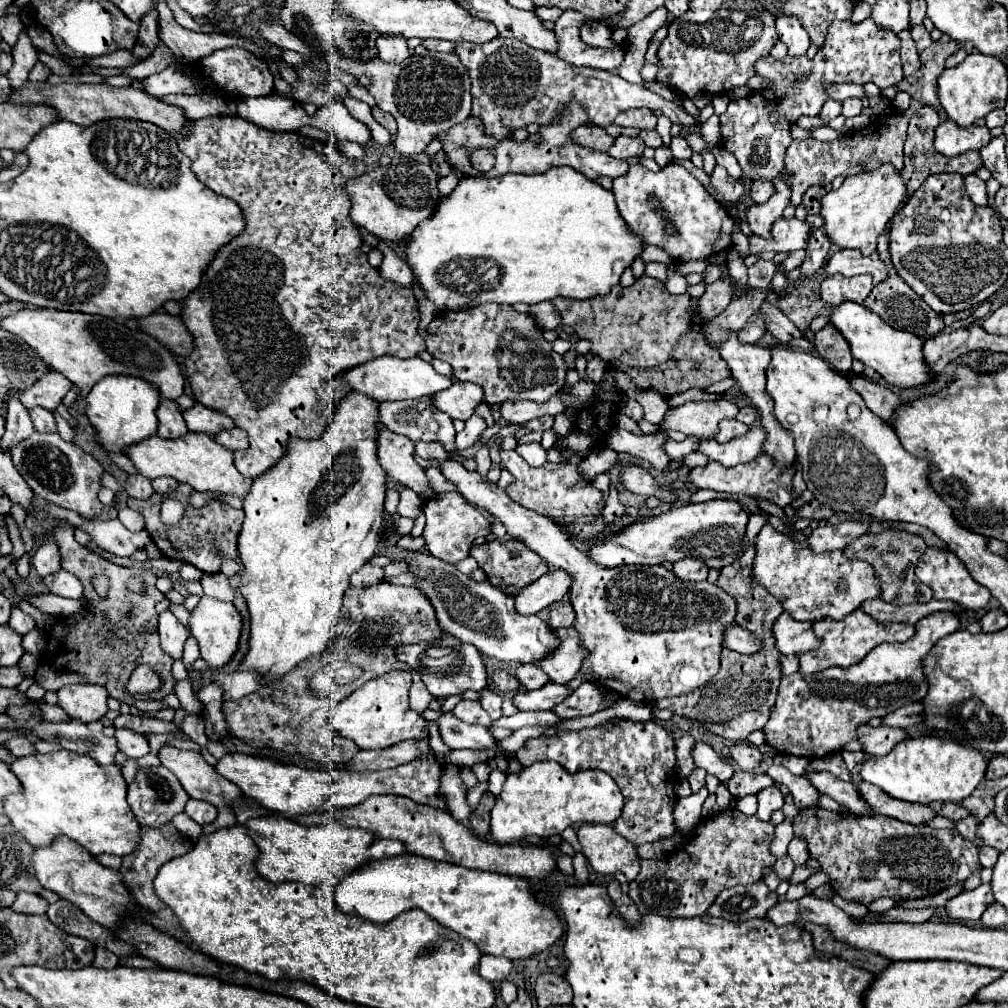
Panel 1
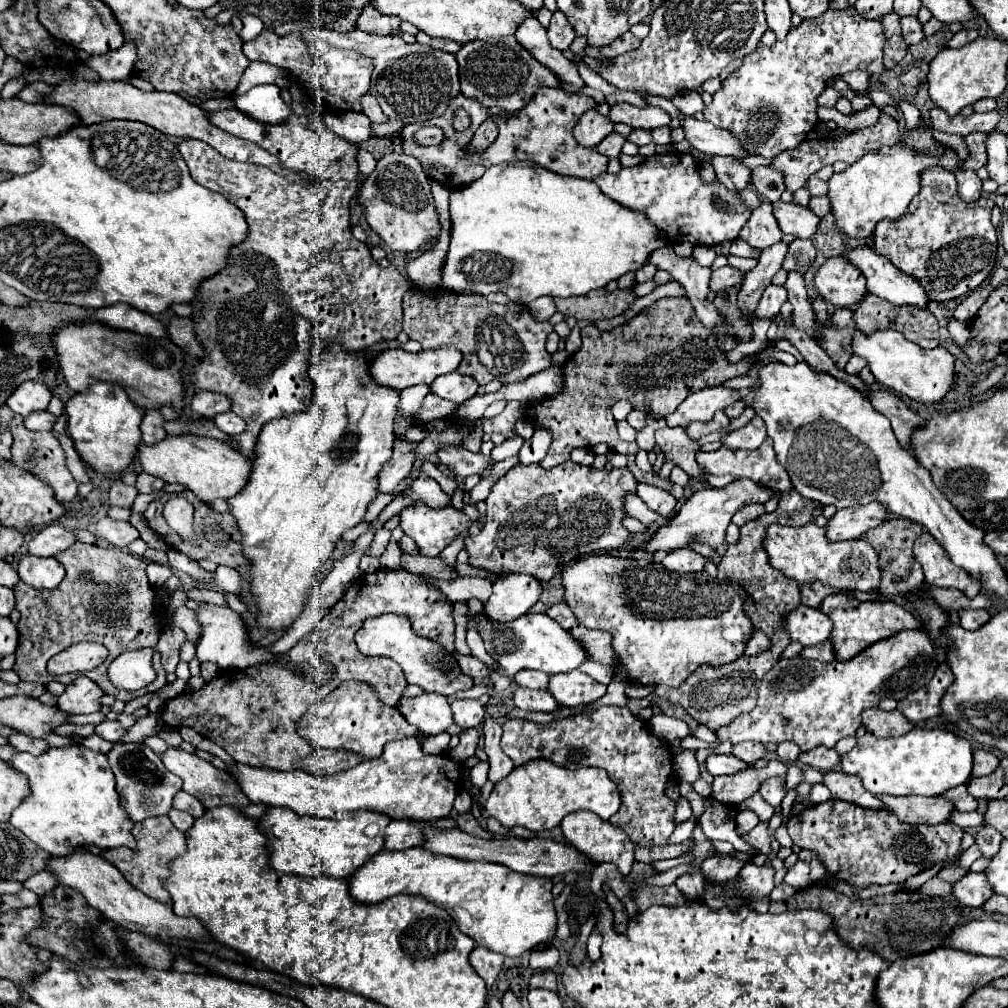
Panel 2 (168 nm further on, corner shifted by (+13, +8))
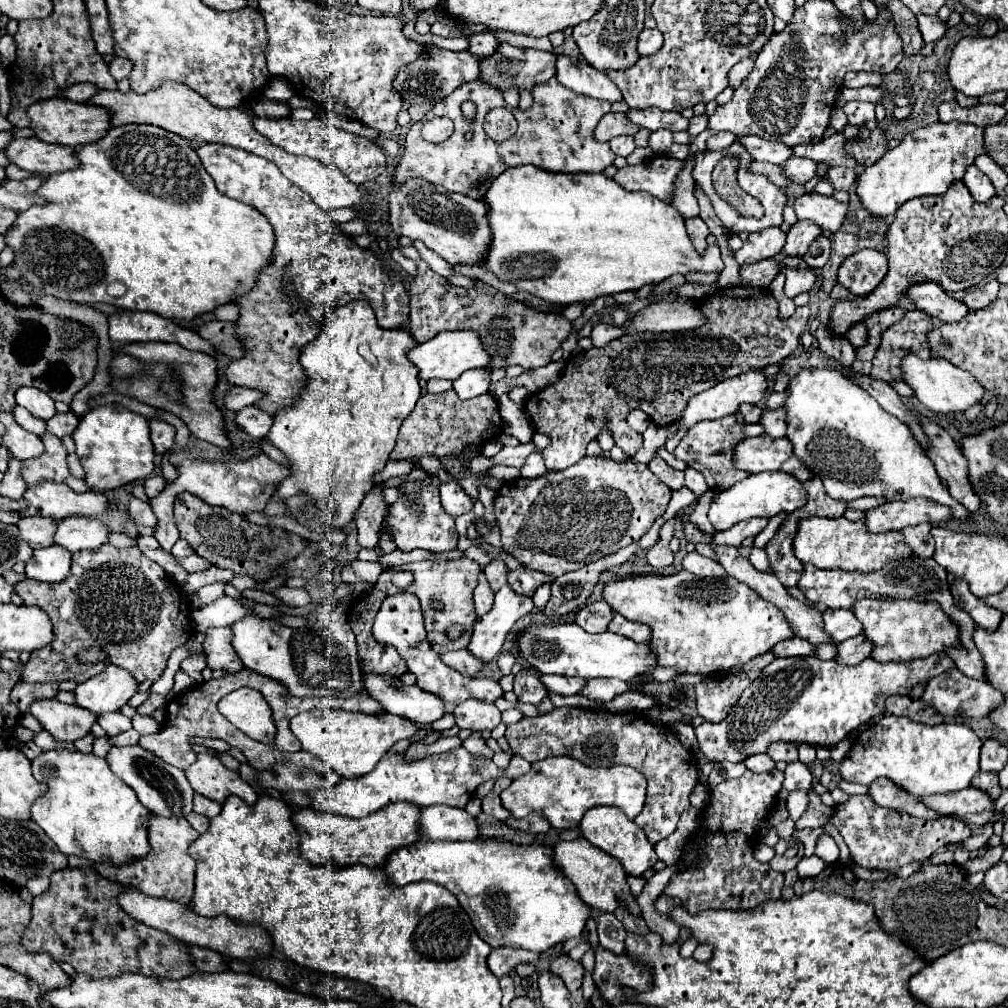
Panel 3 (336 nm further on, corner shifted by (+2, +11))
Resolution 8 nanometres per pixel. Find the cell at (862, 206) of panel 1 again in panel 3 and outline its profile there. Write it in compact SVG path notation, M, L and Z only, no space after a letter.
M932 123L928 127L906 133L898 147L890 149L880 157L872 167L866 167L856 179L856 195L860 197L862 207L872 217L890 217L898 211L902 203L922 195L940 195L956 179L962 179L968 165L980 153L986 153L984 147L984 129L968 123Z

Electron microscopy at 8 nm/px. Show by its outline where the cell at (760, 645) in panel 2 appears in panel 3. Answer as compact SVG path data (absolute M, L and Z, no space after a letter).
M792 637L792 639L786 639L782 643L776 643L772 653L776 657L792 657L792 655L812 655L814 647L810 643L806 643L806 639L798 639L798 637Z

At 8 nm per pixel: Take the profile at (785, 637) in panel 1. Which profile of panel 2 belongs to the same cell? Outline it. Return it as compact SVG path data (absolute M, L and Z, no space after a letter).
M801 604L791 616L787 616L785 628L791 634L791 640L801 642L803 646L815 646L831 636L833 622L821 610L811 610Z

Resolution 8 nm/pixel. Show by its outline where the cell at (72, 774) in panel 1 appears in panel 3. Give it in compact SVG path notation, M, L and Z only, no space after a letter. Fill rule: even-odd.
M54 749L44 751L32 761L32 773L38 781L48 785L48 793L34 801L32 805L32 821L38 823L46 835L58 845L64 855L80 855L90 861L112 861L112 863L126 863L126 859L138 859L150 851L148 845L148 811L138 803L138 797L122 779L118 779L104 757L96 757L94 753L80 753L80 751L66 751ZM76 783L76 791L70 787Z

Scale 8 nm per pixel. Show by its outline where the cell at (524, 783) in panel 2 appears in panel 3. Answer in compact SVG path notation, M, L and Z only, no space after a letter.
M546 757L532 763L530 771L512 781L512 785L502 791L502 805L516 817L524 819L526 815L540 813L556 829L574 829L578 827L582 815L598 805L614 805L626 817L634 819L644 807L646 795L646 777L632 767L608 767L594 769L586 767L572 757Z

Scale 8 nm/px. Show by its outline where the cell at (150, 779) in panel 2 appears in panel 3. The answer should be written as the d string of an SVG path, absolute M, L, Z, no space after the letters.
M128 745L128 747L112 747L108 753L108 763L110 769L126 783L134 789L134 793L138 795L140 803L162 817L186 817L192 811L192 797L194 791L184 775L182 769L168 765L166 761L158 759L156 755L150 755L150 751L146 751L140 745Z

